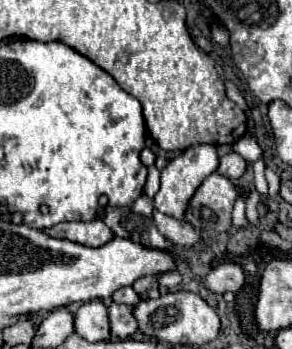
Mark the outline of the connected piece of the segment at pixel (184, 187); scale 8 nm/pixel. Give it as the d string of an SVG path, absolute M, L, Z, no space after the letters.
M198 144L198 146L192 146L192 148L184 150L178 158L170 160L168 166L162 170L162 184L160 184L158 194L154 196L154 208L160 210L162 214L168 214L172 218L182 220L184 212L186 212L186 206L188 206L190 198L194 196L196 188L202 184L202 180L206 176L216 172L216 168L218 168L218 154L216 154L214 146Z

